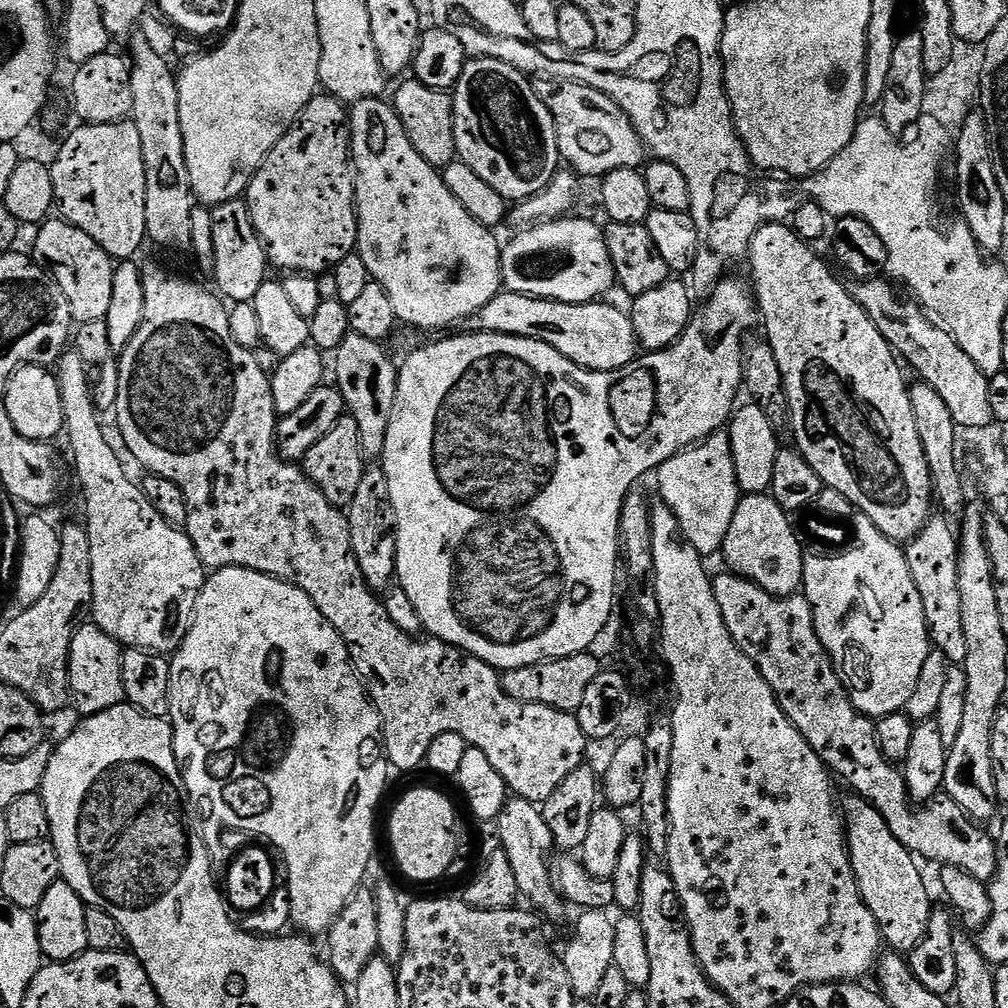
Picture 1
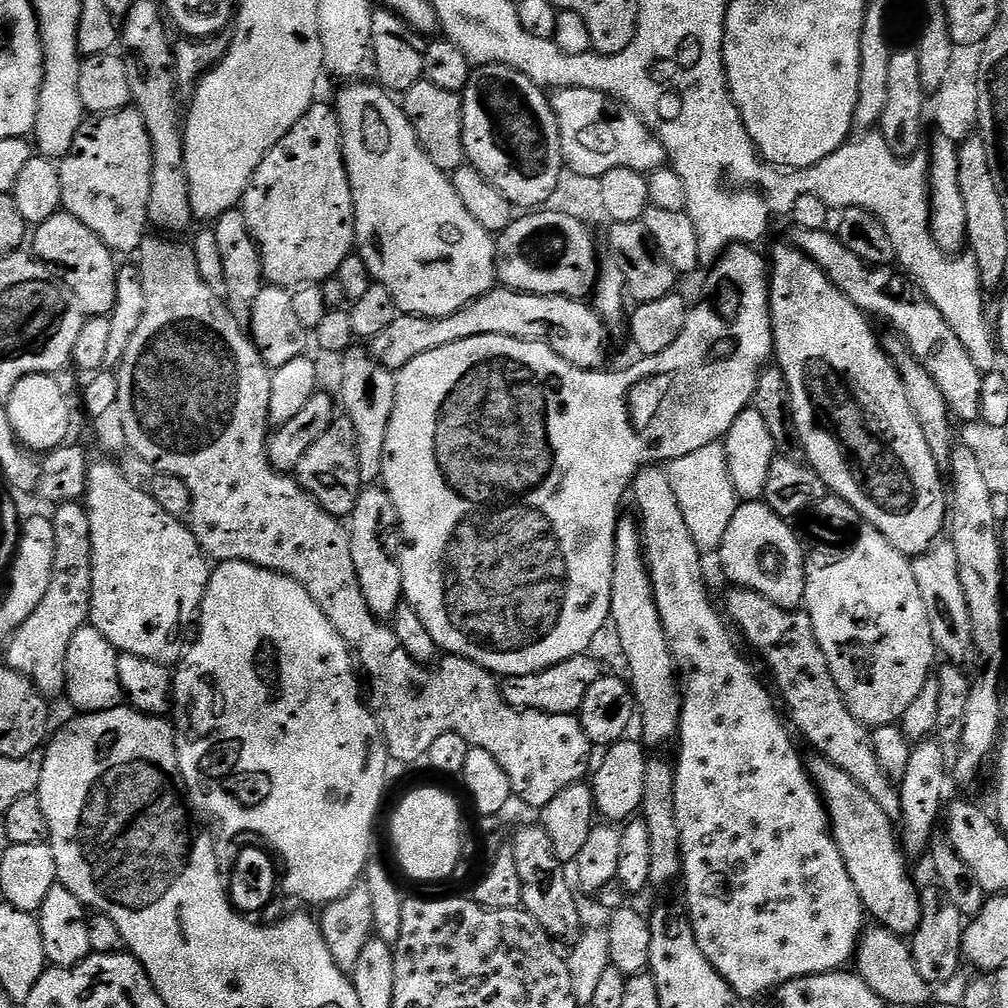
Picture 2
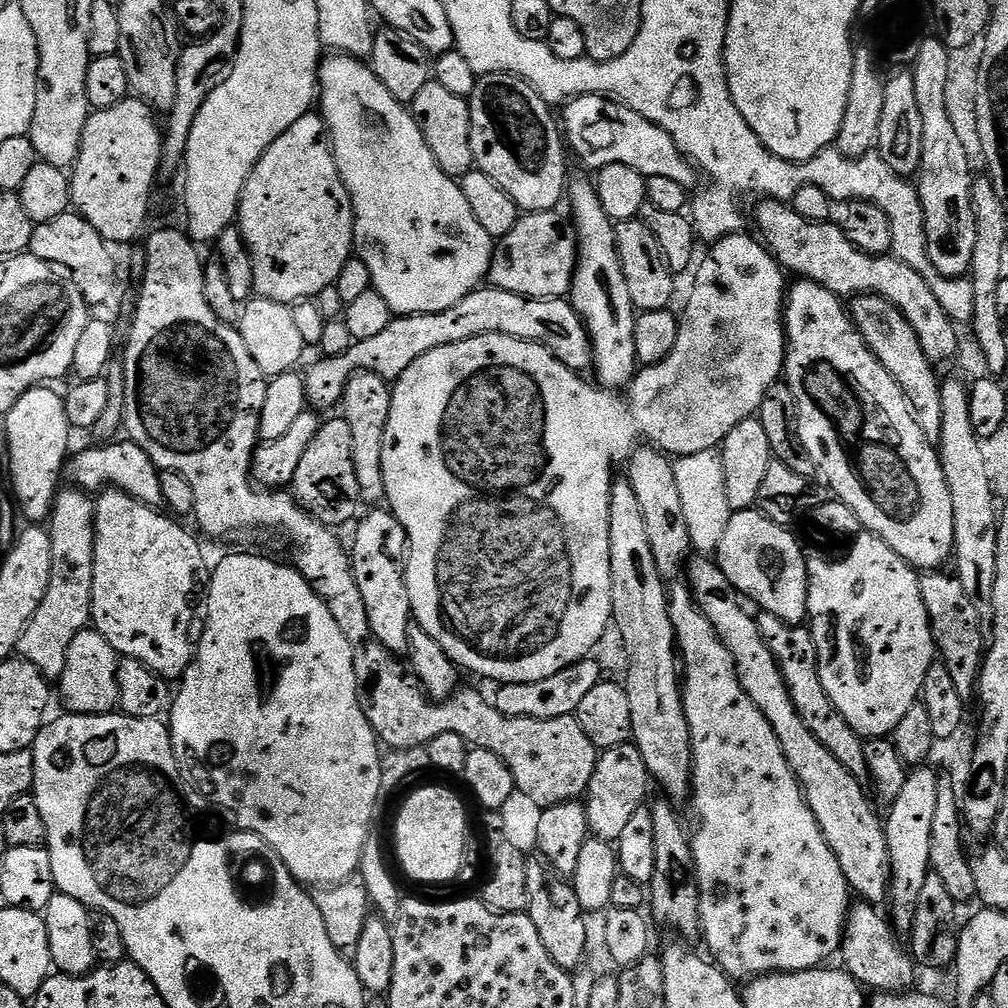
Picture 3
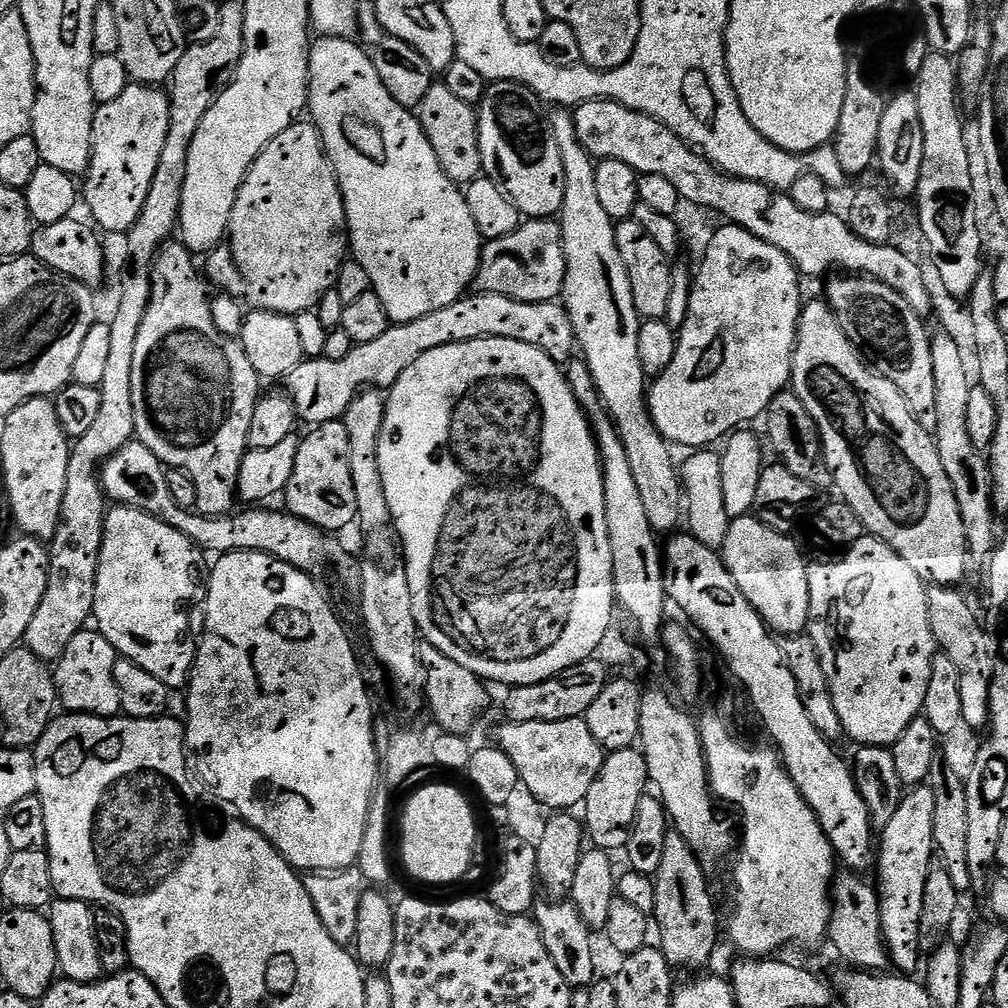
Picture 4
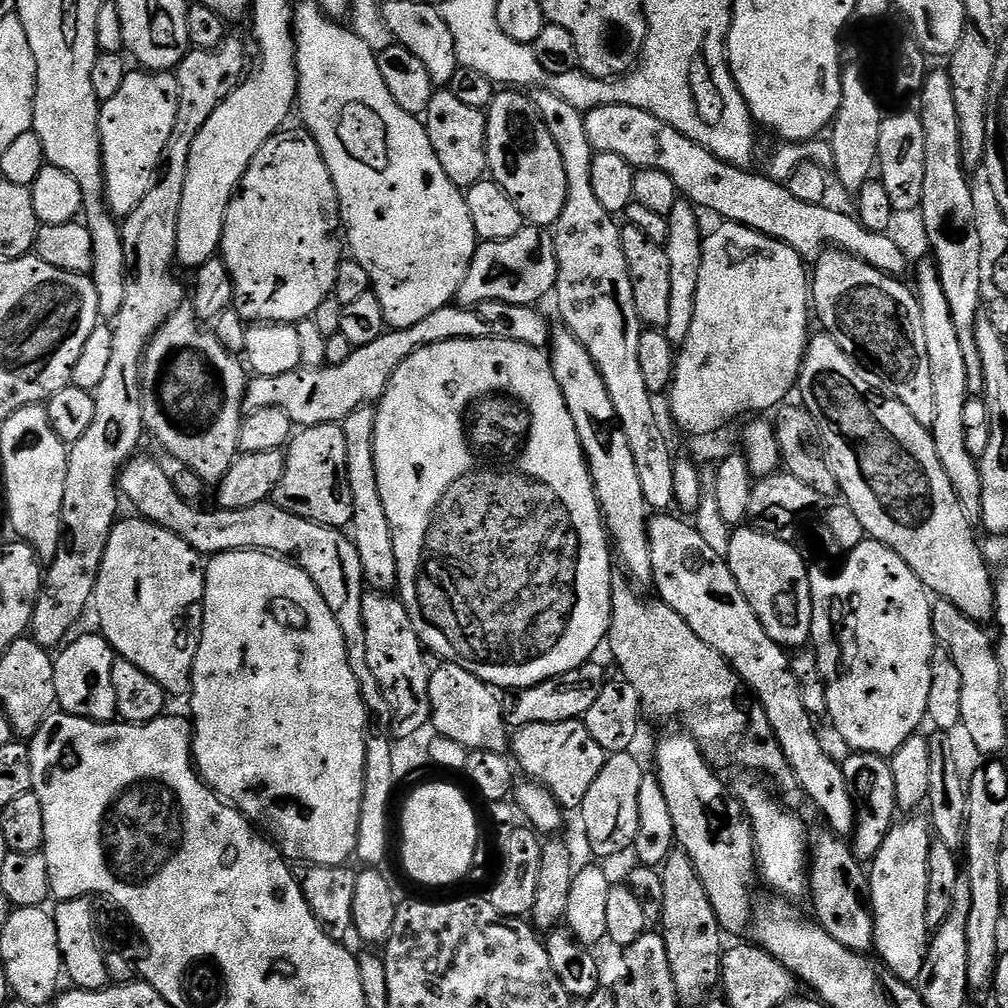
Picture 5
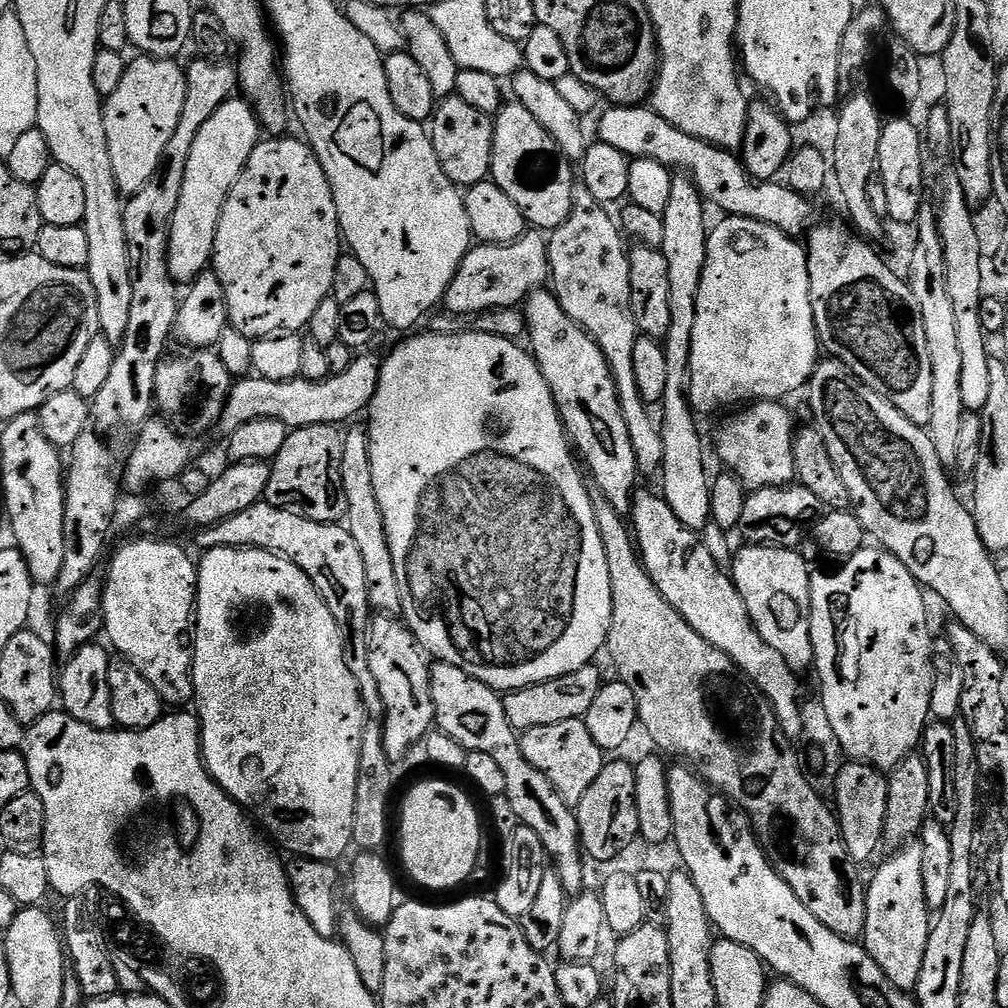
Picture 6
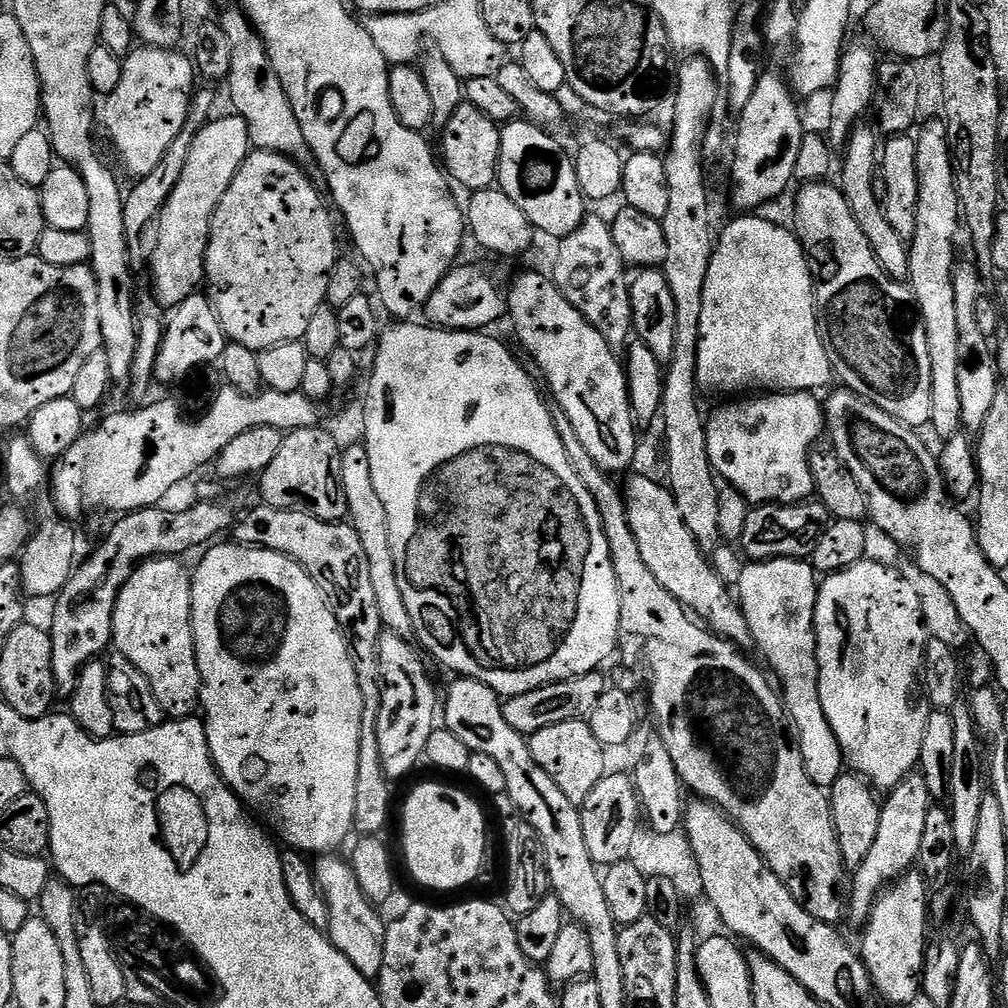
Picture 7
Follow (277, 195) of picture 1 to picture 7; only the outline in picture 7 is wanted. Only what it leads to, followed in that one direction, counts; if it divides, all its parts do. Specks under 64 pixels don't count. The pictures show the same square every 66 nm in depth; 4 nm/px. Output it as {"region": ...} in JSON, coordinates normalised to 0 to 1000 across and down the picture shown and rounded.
{"region":[[[247,150],[246,156],[242,158],[242,164],[238,166],[236,173],[232,173],[232,181],[228,181],[224,192],[220,192],[220,200],[216,200],[216,208],[210,217],[206,247],[202,253],[202,273],[204,275],[204,286],[207,286],[205,289],[208,291],[210,302],[214,305],[214,311],[223,333],[229,340],[239,341],[255,351],[284,339],[301,338],[304,323],[308,320],[308,315],[312,315],[312,308],[322,305],[325,296],[327,268],[331,268],[335,257],[333,226],[329,223],[330,211],[327,209],[322,195],[319,190],[319,195],[317,195],[316,188],[310,184],[309,177],[302,171],[305,170],[286,155],[281,155],[275,151]]]}

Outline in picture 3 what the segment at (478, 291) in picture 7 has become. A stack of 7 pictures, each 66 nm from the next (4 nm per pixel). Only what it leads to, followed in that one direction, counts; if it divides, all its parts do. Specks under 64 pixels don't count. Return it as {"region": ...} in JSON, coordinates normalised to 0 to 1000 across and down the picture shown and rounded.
{"region":[[[549,208],[546,210],[525,210],[517,213],[516,219],[510,224],[510,228],[506,228],[506,232],[495,235],[494,241],[488,248],[488,267],[484,269],[484,278],[487,285],[497,286],[502,288],[506,292],[514,292],[515,294],[525,294],[531,298],[555,298],[563,295],[567,288],[567,273],[571,267],[571,235],[569,233],[569,227],[563,217],[560,218],[556,215],[555,209]]]}

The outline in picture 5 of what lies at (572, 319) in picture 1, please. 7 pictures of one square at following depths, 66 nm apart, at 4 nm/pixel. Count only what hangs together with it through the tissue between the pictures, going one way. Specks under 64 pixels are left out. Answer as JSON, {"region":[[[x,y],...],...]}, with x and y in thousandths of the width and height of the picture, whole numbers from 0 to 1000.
{"region":[[[478,300],[469,306],[458,306],[451,301],[442,303],[438,308],[419,315],[412,323],[382,327],[371,339],[358,345],[350,345],[347,355],[334,365],[303,365],[301,363],[288,367],[288,371],[271,373],[251,372],[246,378],[242,392],[243,410],[275,405],[290,416],[291,422],[298,425],[319,423],[320,421],[337,421],[351,407],[372,402],[381,394],[391,367],[415,347],[428,341],[443,337],[501,337],[518,339],[537,347],[546,341],[546,324],[544,317],[536,311],[535,305],[527,302],[507,302],[506,300]]]}

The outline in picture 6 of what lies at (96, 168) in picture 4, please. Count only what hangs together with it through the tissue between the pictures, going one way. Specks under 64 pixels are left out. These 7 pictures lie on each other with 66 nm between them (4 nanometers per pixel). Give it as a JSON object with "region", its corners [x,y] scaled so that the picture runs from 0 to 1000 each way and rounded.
{"region":[[[142,54],[126,64],[121,82],[113,93],[103,99],[105,141],[109,145],[109,165],[113,165],[115,184],[124,195],[131,194],[157,169],[161,149],[169,141],[181,117],[181,104],[185,101],[184,68],[175,64],[174,59],[159,60],[156,56]]]}

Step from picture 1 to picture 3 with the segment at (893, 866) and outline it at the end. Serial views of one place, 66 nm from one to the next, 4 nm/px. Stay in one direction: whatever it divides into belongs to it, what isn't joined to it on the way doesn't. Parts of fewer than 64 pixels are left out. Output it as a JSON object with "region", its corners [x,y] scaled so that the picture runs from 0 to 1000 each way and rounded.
{"region":[[[687,554],[682,557],[682,581],[696,609],[700,609],[714,630],[720,645],[724,645],[738,687],[744,688],[764,720],[768,720],[768,728],[772,728],[772,736],[776,736],[776,746],[780,748],[784,764],[790,769],[804,804],[808,804],[808,812],[812,812],[812,819],[823,843],[827,843],[831,859],[835,859],[835,867],[842,882],[848,888],[850,885],[854,894],[876,898],[876,893],[878,896],[883,889],[885,864],[881,854],[877,813],[865,799],[866,791],[861,791],[853,779],[856,777],[845,770],[843,764],[839,764],[839,760],[835,760],[835,756],[831,756],[831,752],[827,752],[827,748],[823,748],[823,744],[819,744],[819,740],[815,740],[815,736],[804,728],[804,724],[800,724],[792,704],[788,704],[788,696],[782,688],[782,679],[774,659],[752,625],[750,611],[738,607],[739,596],[720,573],[720,569],[716,569],[713,560],[702,554],[690,555],[694,556]]]}

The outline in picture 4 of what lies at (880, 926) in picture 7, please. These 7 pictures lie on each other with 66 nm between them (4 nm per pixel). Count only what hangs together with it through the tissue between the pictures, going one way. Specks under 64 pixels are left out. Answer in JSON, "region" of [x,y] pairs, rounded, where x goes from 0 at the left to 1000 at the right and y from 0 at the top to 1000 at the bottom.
{"region":[[[909,780],[893,791],[887,812],[883,812],[881,818],[872,826],[871,848],[867,853],[867,866],[873,872],[871,884],[877,937],[881,940],[884,959],[893,966],[908,965],[905,963],[915,956],[915,887],[919,884],[919,867],[927,857],[926,835],[927,784],[924,780]]]}

